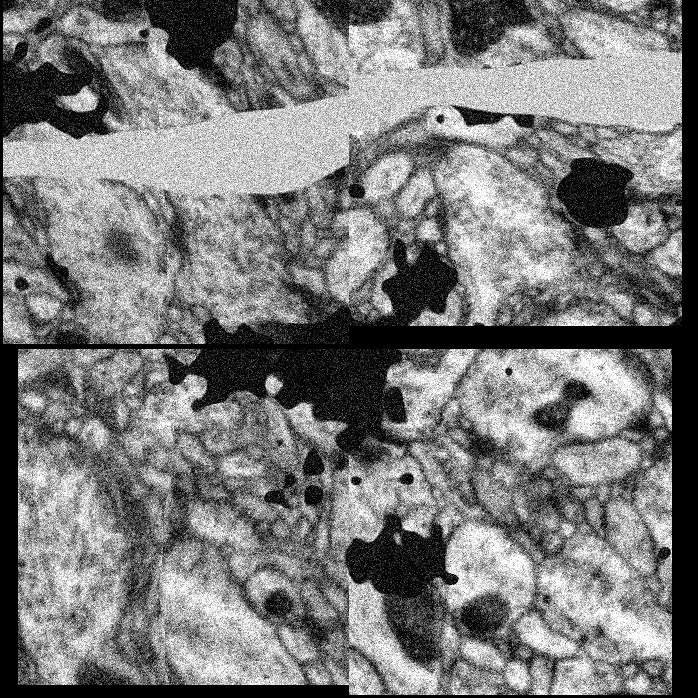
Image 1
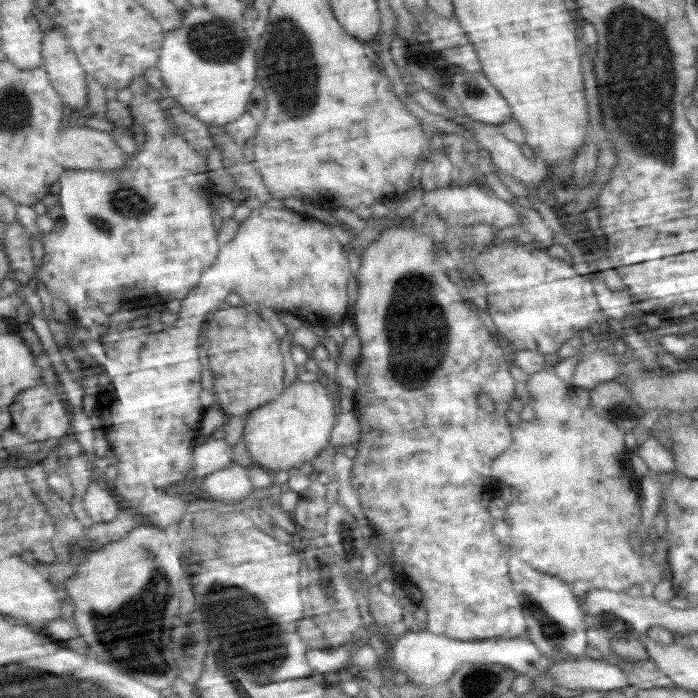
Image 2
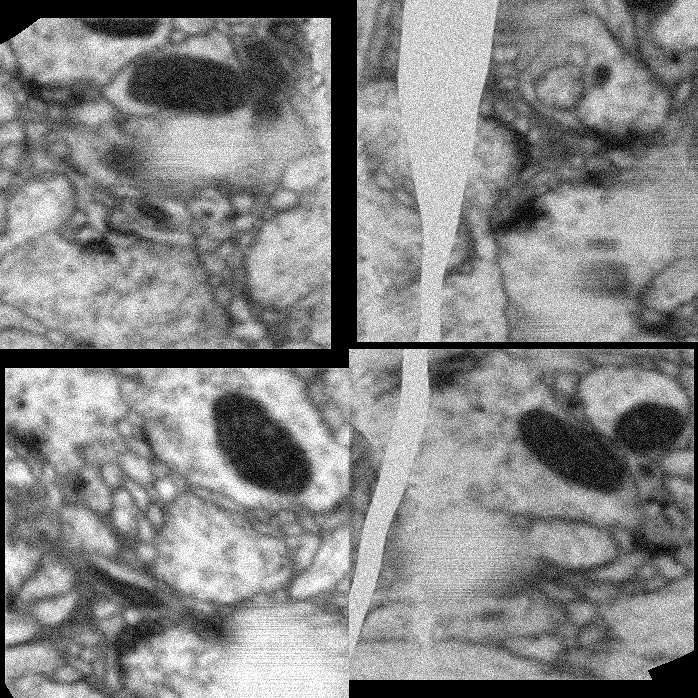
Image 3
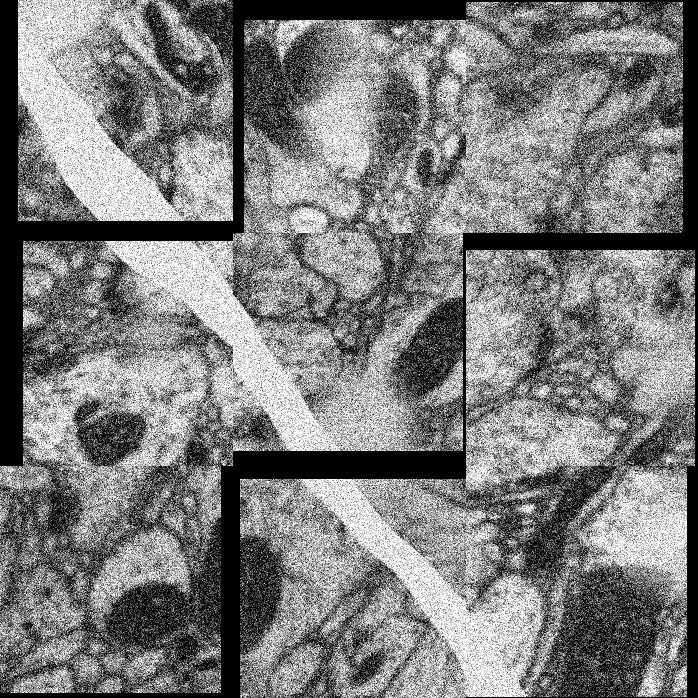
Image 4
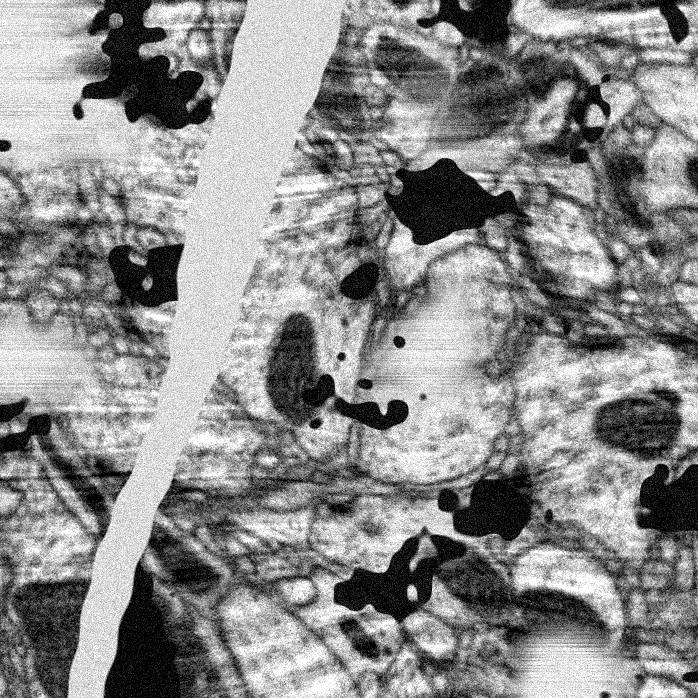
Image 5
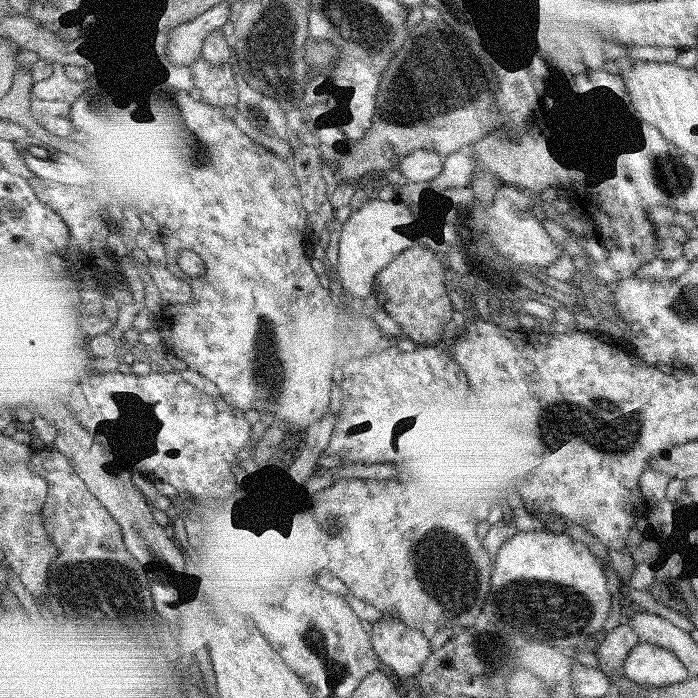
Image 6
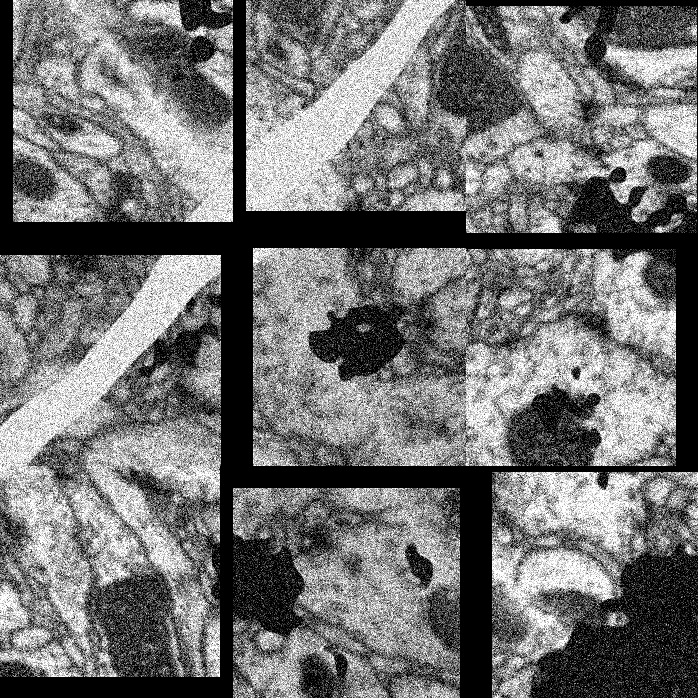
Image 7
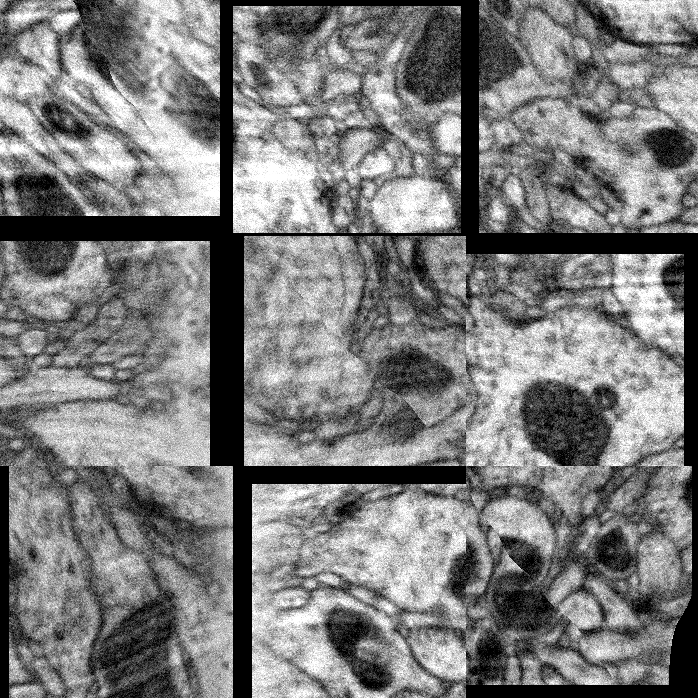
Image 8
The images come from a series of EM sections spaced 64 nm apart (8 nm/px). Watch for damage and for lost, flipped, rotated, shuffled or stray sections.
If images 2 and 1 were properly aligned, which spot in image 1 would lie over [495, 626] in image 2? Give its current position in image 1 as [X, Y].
[122, 56]

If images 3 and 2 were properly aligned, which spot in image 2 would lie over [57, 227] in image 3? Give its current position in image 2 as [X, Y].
[422, 633]

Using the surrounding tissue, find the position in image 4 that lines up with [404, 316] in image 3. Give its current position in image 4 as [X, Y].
[305, 345]

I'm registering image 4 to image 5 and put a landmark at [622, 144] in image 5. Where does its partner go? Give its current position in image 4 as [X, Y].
[123, 64]

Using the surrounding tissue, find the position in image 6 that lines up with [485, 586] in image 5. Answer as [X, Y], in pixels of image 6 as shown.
[459, 585]

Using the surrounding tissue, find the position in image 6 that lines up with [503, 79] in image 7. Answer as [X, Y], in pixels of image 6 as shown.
[478, 61]

